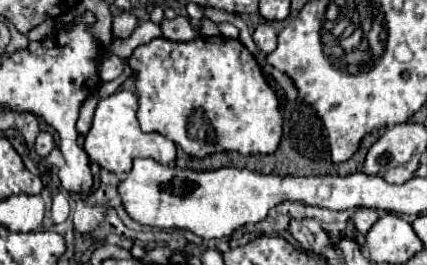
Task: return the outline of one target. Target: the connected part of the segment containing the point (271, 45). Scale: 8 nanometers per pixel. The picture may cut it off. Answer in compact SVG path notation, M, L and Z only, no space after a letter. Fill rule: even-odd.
M262 22L256 26L254 34L252 34L254 42L258 44L260 50L264 50L266 54L270 54L276 48L276 30L272 28L270 22Z

